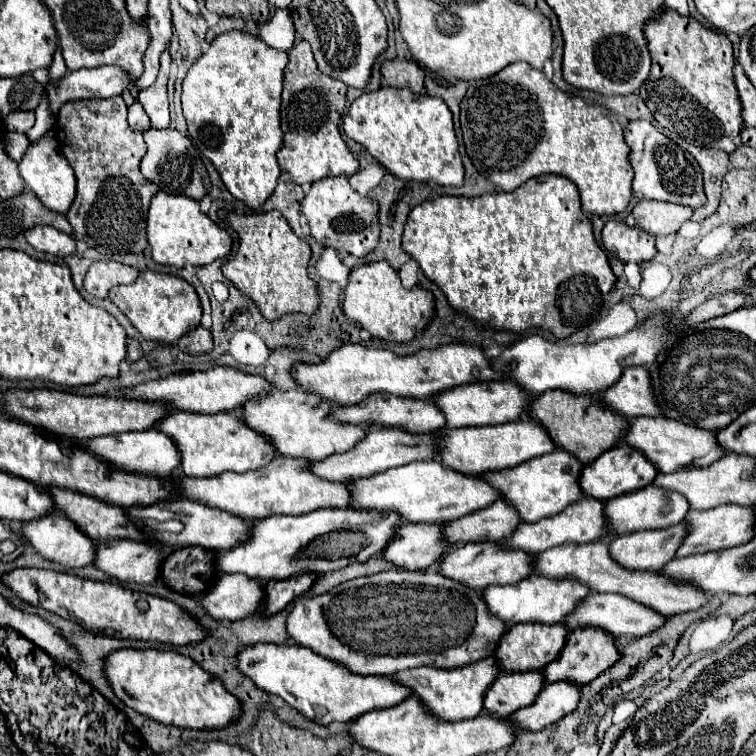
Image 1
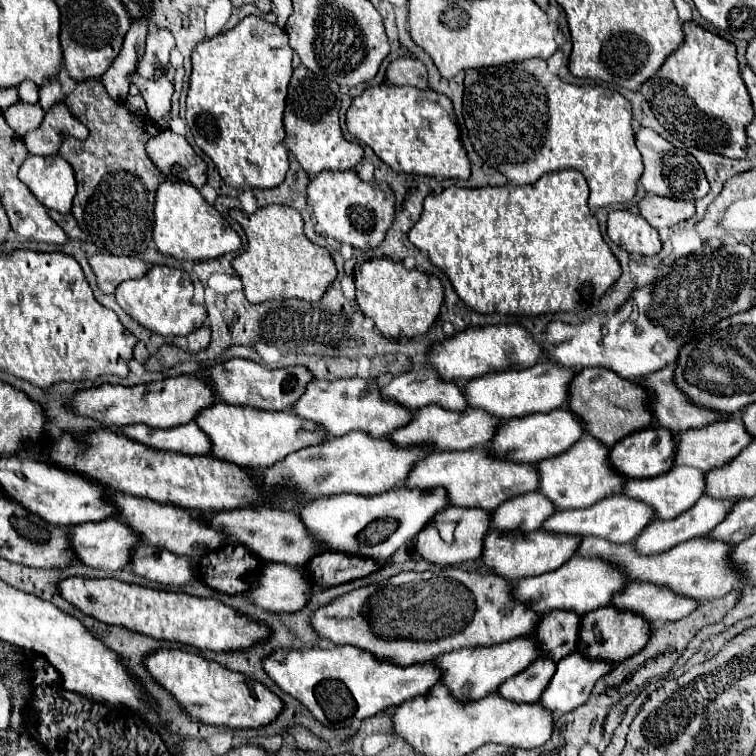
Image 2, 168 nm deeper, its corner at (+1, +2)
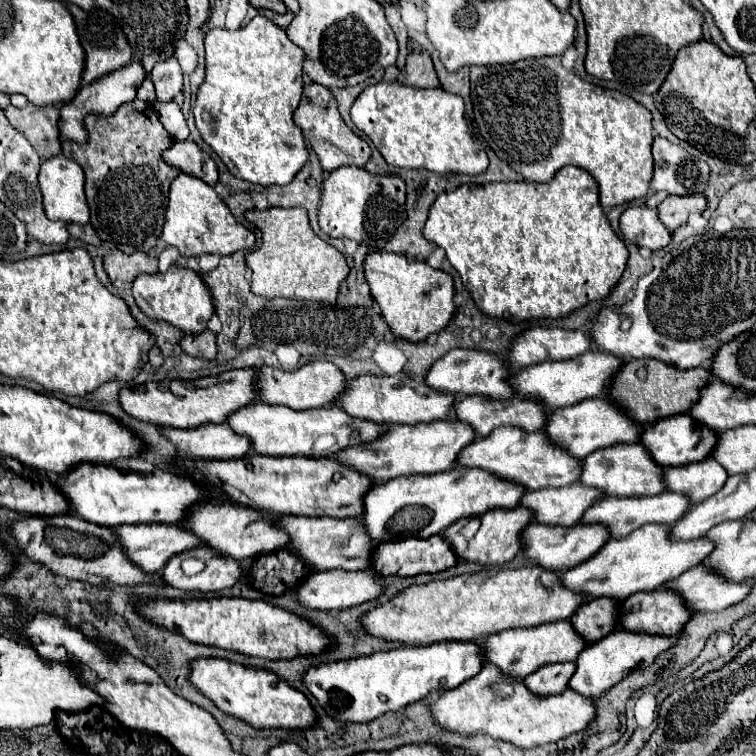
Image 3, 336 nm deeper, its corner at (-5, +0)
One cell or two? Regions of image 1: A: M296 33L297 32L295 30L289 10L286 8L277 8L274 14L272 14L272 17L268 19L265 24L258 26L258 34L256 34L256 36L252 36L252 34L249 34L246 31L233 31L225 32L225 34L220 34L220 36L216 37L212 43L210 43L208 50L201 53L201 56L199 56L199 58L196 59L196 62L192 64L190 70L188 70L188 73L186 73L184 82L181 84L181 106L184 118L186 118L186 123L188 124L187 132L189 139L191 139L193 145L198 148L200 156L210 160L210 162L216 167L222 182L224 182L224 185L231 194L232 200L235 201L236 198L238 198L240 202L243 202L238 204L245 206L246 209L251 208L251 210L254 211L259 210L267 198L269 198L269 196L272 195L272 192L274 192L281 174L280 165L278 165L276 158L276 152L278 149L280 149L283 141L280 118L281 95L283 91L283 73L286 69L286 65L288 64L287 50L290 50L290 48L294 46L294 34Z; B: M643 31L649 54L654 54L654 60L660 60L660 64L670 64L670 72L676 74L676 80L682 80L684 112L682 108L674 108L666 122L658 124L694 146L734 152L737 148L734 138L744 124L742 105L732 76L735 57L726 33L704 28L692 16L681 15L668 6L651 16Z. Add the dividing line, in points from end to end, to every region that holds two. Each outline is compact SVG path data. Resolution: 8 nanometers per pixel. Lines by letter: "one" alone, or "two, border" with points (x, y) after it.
A: two, border (255, 36), (273, 49), (286, 51)
B: one

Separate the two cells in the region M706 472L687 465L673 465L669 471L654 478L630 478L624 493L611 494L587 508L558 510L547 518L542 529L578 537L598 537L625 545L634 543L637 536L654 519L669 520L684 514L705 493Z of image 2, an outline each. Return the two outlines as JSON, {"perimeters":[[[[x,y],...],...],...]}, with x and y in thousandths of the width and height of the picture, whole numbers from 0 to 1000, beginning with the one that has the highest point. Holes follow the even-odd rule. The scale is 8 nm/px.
{"perimeters":[[[[890,615],[885,623],[865,632],[833,632],[827,639],[825,653],[843,659],[864,671],[868,687],[885,688],[905,680],[917,671],[927,655],[933,652],[934,624],[909,615]]],[[[808,653],[776,672],[738,675],[724,685],[717,700],[765,710],[791,710],[806,713],[806,717],[827,721],[839,718],[851,700],[868,687],[864,671],[849,661],[829,657],[828,653]]]]}

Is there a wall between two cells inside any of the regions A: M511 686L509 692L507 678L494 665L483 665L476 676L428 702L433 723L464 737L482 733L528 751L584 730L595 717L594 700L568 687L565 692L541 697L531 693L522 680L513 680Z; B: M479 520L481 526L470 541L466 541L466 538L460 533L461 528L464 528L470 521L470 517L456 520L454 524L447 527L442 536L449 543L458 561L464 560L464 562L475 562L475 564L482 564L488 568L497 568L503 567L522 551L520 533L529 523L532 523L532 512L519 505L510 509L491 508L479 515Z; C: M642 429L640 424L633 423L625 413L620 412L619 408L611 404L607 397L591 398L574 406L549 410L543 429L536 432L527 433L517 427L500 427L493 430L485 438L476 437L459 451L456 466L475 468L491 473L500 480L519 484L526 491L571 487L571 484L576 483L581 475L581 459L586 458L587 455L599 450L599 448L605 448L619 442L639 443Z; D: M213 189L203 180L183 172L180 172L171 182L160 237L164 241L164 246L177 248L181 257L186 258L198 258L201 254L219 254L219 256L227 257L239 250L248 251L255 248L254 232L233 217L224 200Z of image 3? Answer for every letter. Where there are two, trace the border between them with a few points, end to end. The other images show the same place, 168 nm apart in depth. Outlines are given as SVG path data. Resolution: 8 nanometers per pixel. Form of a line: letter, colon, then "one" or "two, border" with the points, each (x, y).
A: one
B: one
C: two, border (542, 429), (542, 433), (552, 443), (557, 444), (577, 459), (580, 459)
D: one

